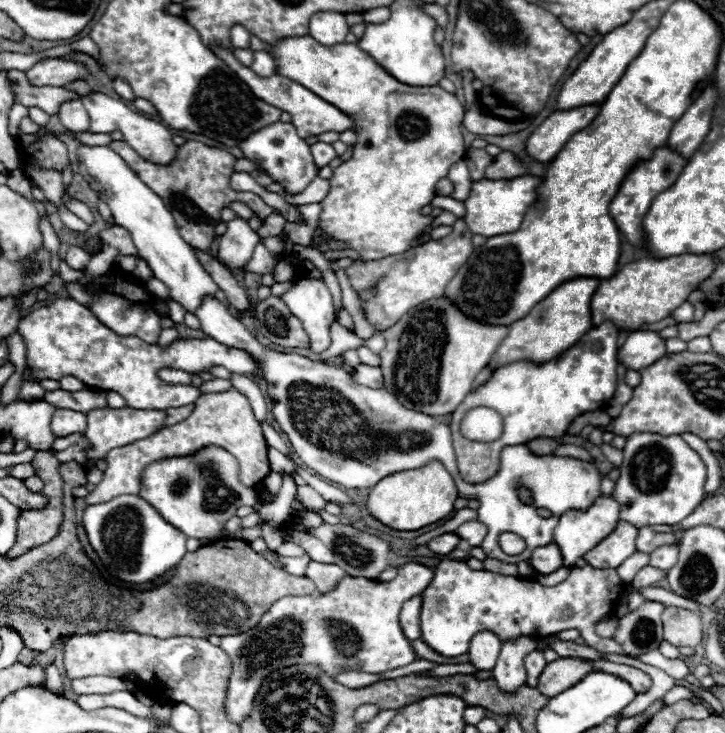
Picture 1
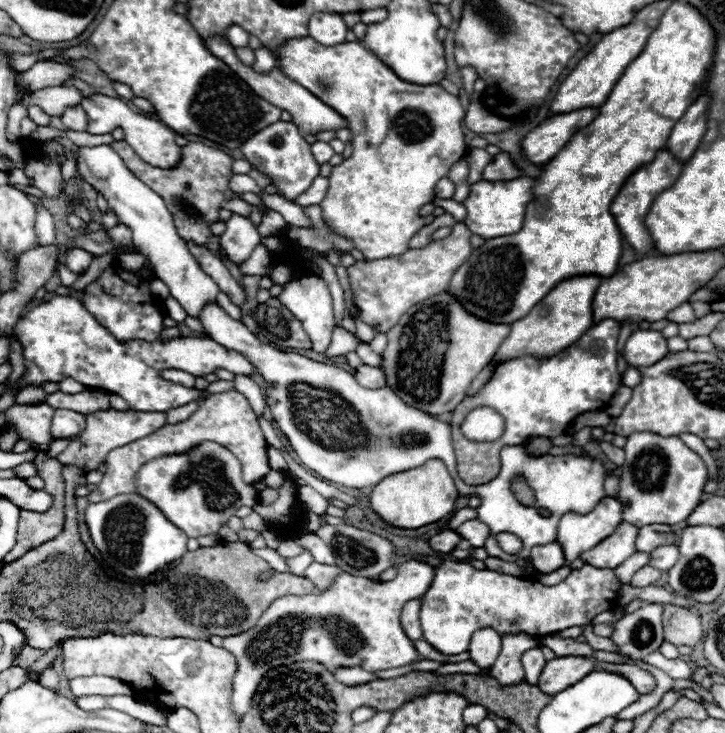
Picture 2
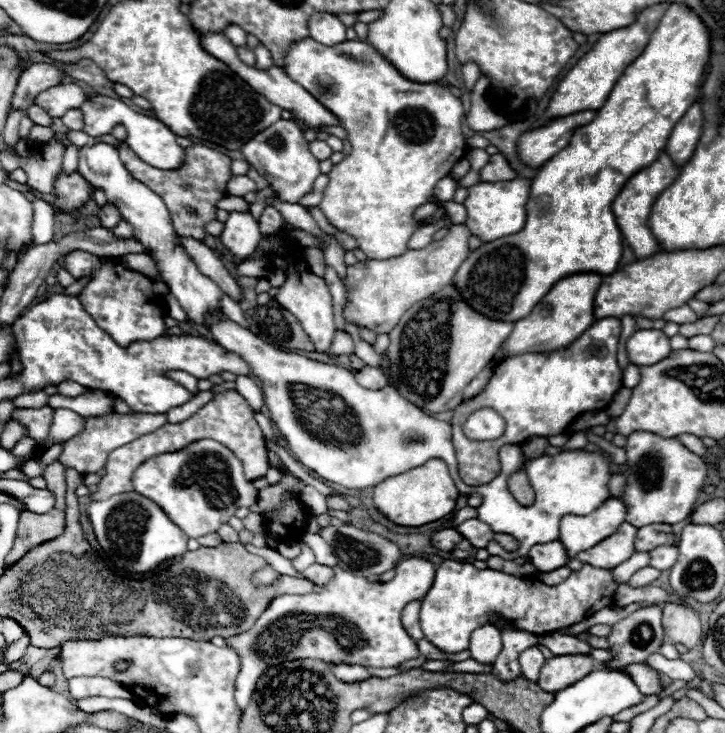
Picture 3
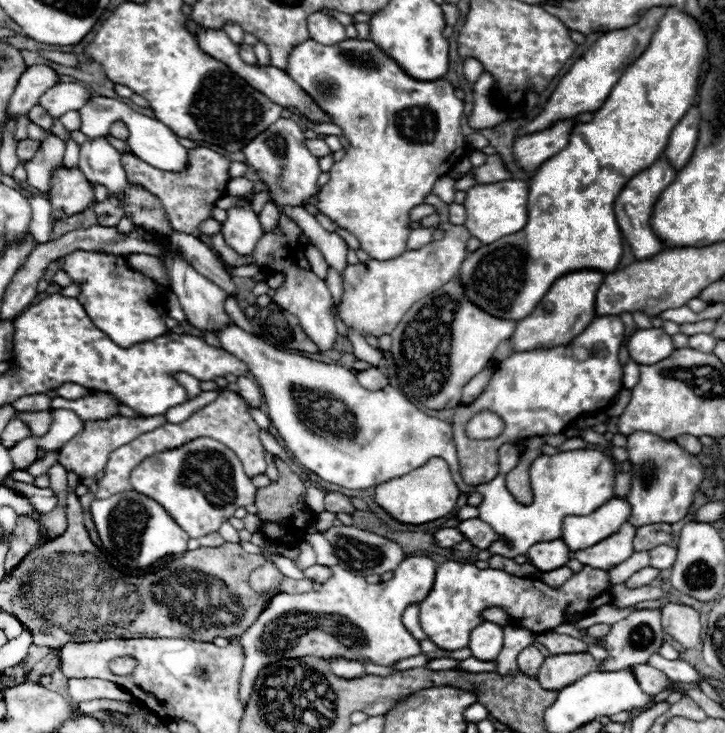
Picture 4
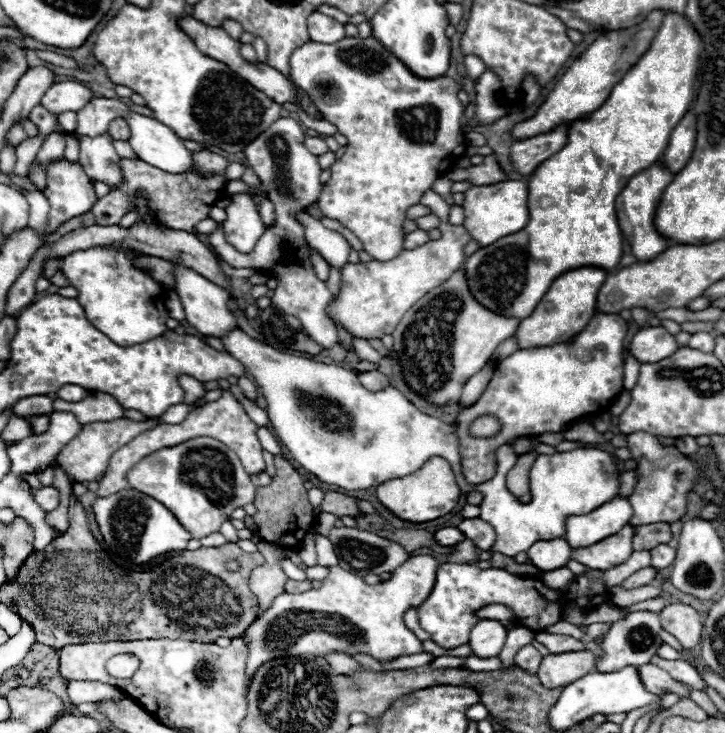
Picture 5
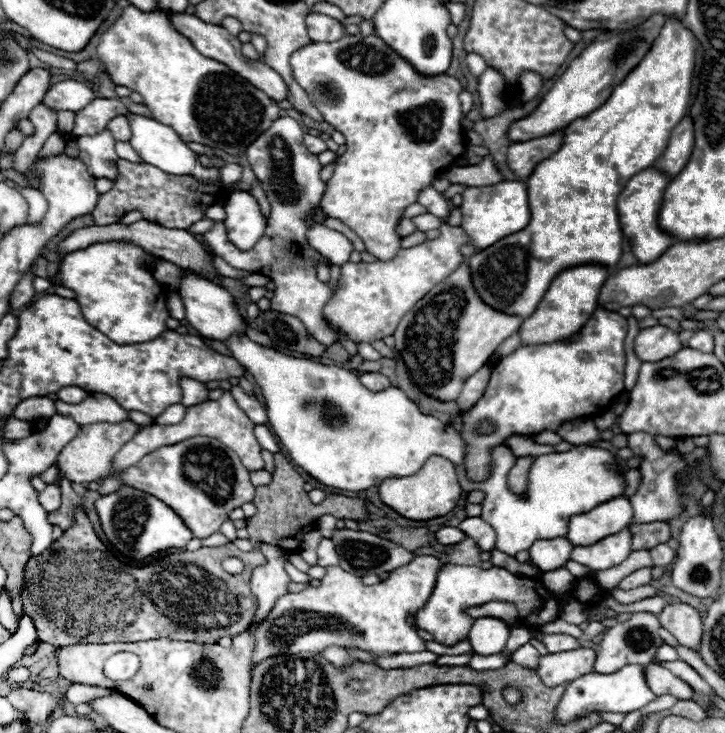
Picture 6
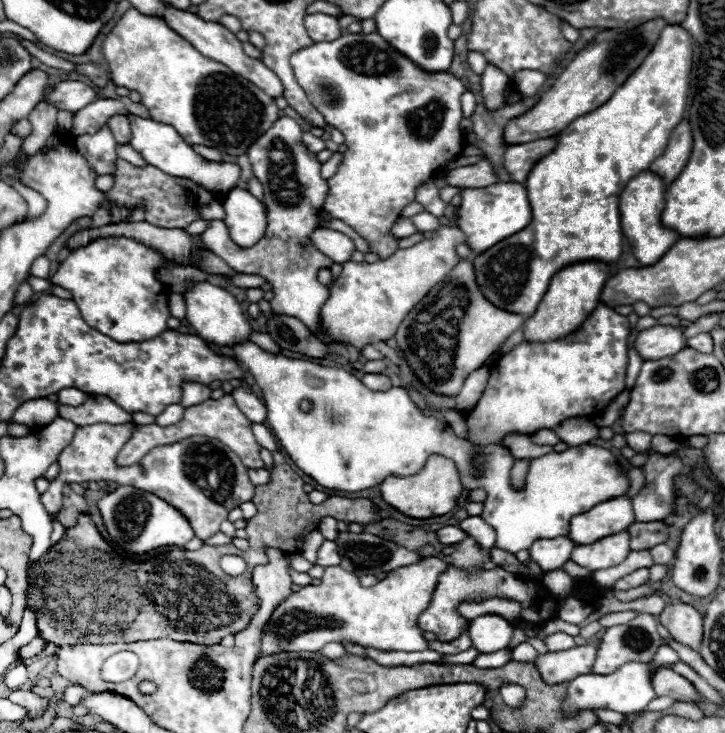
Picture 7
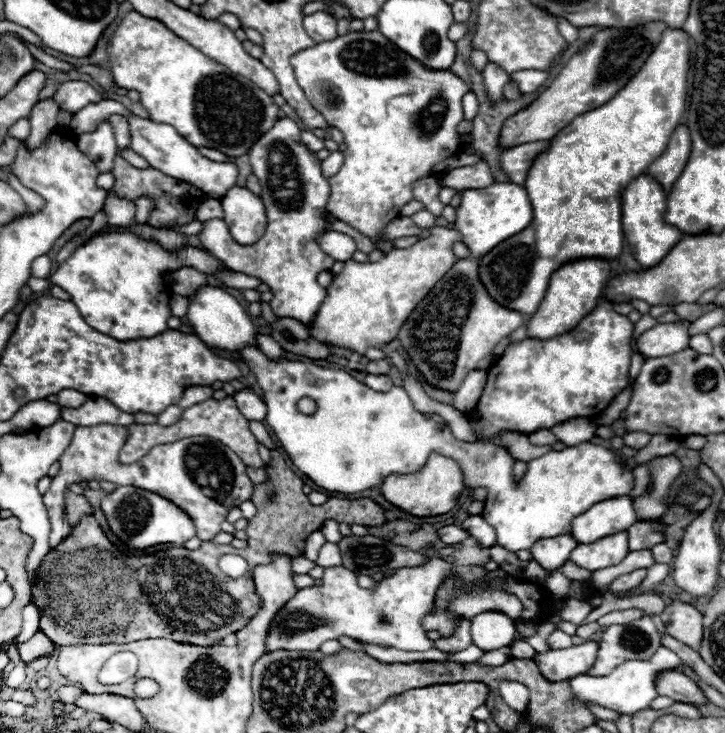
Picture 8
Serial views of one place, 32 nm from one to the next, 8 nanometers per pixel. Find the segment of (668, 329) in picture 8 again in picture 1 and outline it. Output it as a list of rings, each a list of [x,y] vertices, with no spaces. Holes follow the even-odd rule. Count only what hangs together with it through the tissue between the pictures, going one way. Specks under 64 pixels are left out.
[[[652,330],[630,332],[618,350],[618,362],[628,370],[642,370],[666,354],[664,338]]]

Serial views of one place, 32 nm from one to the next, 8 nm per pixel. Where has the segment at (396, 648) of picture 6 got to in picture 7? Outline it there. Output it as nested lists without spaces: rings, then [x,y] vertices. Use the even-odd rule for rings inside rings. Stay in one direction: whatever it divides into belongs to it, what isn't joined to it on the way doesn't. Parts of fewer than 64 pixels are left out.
[[[424,556],[412,566],[392,570],[388,578],[370,588],[364,588],[356,574],[340,566],[326,568],[320,586],[306,586],[276,606],[262,630],[258,658],[276,652],[320,652],[328,642],[350,642],[386,652],[422,652],[428,648],[428,642],[418,628],[418,614],[428,608],[438,576],[446,566],[440,558]]]

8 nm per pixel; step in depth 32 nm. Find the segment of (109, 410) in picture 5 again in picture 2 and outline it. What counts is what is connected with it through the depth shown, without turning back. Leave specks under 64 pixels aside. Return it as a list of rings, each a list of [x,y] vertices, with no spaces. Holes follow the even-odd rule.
[[[84,390],[80,394],[64,394],[64,392],[54,392],[46,396],[46,402],[52,408],[66,408],[74,410],[80,414],[90,414],[96,410],[108,410],[108,394],[102,390]]]

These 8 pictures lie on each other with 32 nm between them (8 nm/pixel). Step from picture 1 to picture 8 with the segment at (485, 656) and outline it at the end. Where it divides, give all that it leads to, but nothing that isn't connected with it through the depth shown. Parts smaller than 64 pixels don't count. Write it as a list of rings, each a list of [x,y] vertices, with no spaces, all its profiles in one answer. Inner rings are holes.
[[[484,612],[472,618],[472,628],[470,628],[472,642],[484,652],[510,646],[514,632],[516,632],[516,626],[512,626],[512,620],[504,618],[504,614]]]

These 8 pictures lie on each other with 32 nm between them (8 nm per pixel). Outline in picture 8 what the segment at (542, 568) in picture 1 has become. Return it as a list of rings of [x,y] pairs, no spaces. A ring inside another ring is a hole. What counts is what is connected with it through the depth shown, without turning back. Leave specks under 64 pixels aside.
[[[564,534],[560,538],[544,538],[540,542],[534,542],[530,554],[532,560],[536,560],[544,570],[556,570],[570,560],[570,552],[576,546],[578,542],[570,534]]]

